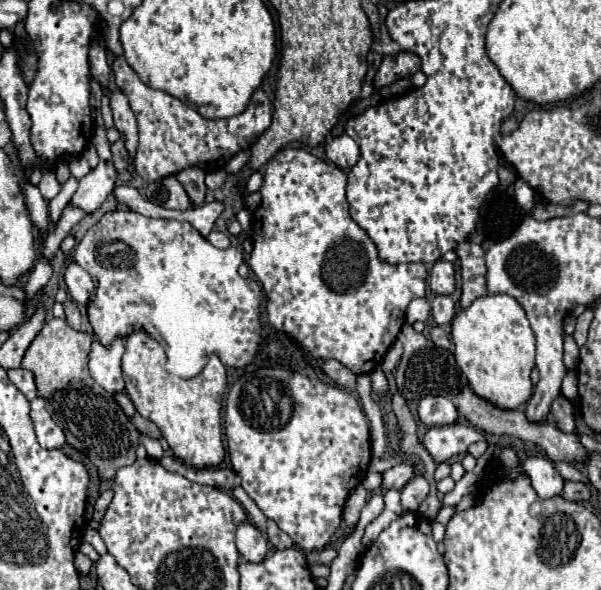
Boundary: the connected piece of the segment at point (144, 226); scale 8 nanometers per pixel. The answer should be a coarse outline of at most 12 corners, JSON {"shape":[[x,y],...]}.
{"shape":[[106,212],[74,250],[110,346],[148,332],[182,378],[244,368],[262,286],[242,250]]}

